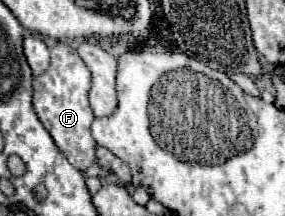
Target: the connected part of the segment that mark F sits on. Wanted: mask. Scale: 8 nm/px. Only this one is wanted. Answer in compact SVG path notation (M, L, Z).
M56 42L54 46L50 46L50 68L44 74L34 76L32 80L34 88L32 106L38 120L50 132L58 150L80 172L96 164L96 140L90 134L90 124L94 120L88 102L90 86L92 86L92 74L88 74L88 66L84 66L84 60L66 42Z

